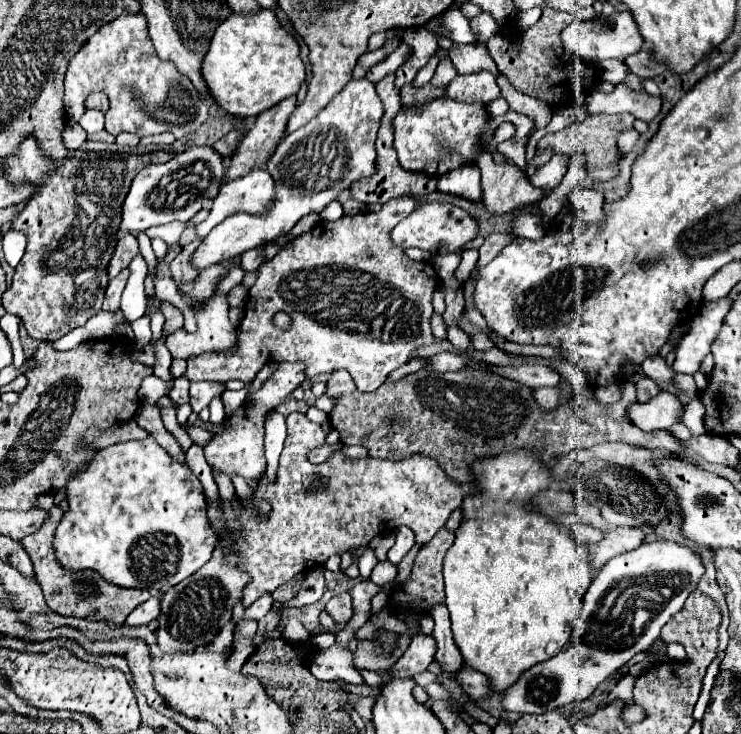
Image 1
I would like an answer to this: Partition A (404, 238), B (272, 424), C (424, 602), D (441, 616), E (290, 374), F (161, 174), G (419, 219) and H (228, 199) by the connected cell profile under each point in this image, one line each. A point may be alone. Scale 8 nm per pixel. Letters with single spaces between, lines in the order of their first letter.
A G
B
C
D
E
F
H

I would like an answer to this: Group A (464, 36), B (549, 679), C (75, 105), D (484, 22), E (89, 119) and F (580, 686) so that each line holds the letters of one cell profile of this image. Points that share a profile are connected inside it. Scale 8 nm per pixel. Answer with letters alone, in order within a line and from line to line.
A
B F
C
D
E

